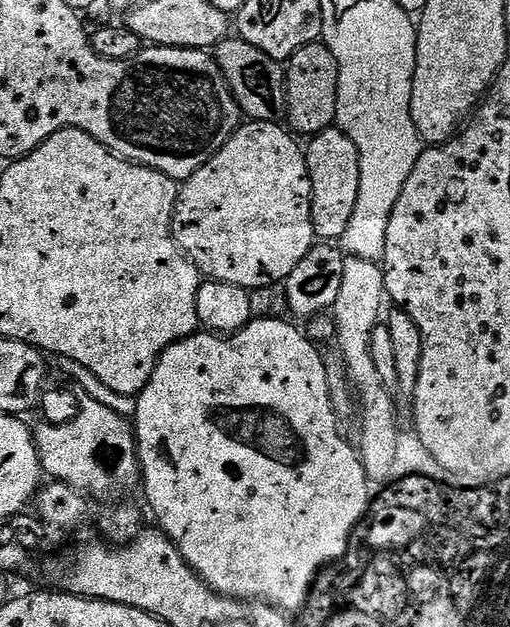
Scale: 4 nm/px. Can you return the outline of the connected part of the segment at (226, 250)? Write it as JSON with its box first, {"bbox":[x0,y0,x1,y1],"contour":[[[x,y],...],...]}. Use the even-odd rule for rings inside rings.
{"bbox":[173,121,315,291],"contour":[[[246,121],[237,127],[236,132],[227,140],[227,144],[223,144],[223,148],[215,152],[210,162],[203,164],[203,168],[199,168],[195,176],[185,179],[183,185],[178,189],[177,206],[174,208],[173,216],[173,238],[180,250],[194,262],[206,279],[235,284],[248,291],[264,286],[276,286],[284,283],[285,279],[291,276],[291,272],[295,272],[295,264],[299,264],[299,260],[303,260],[303,256],[307,256],[307,252],[313,249],[315,235],[311,224],[311,176],[305,163],[302,143],[299,144],[296,140],[298,141],[284,125],[276,122]]]}

